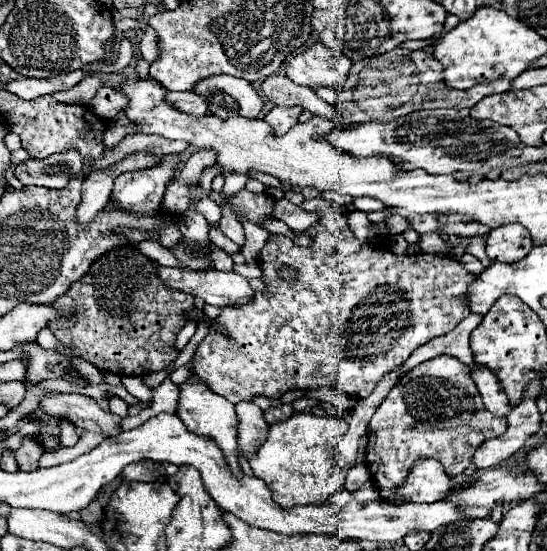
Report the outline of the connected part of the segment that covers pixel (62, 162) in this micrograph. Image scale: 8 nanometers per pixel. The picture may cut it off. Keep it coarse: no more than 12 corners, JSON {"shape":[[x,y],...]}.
{"shape":[[74,150],[16,166],[22,184],[64,188],[82,170]]}

